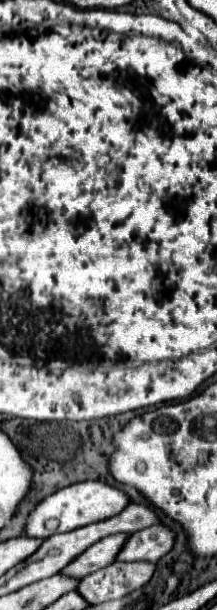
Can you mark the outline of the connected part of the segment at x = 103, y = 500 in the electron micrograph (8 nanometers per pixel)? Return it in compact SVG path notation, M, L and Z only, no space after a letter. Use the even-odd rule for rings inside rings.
M80 482L72 484L68 488L62 488L50 496L46 496L40 504L36 504L26 520L24 536L28 538L48 538L60 532L70 532L80 526L88 526L94 522L100 522L104 518L116 516L124 506L128 504L128 496L104 482Z

